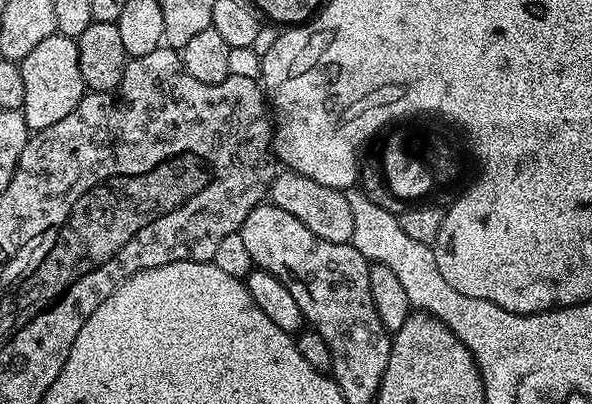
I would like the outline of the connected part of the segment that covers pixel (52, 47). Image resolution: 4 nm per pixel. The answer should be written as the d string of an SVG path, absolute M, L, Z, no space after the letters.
M55 32L32 51L27 51L19 64L23 75L23 112L30 131L59 123L59 119L71 115L71 111L75 111L77 104L85 98L87 90L83 71L79 71L79 51L74 38Z

